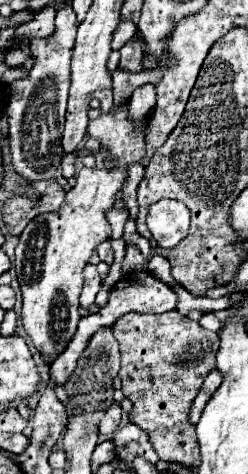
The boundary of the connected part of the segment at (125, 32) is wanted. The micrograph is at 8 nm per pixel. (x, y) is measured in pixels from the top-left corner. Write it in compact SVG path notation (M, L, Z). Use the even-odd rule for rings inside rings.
M120 22L118 28L114 30L114 36L112 36L112 50L120 50L134 34L136 34L134 22Z

